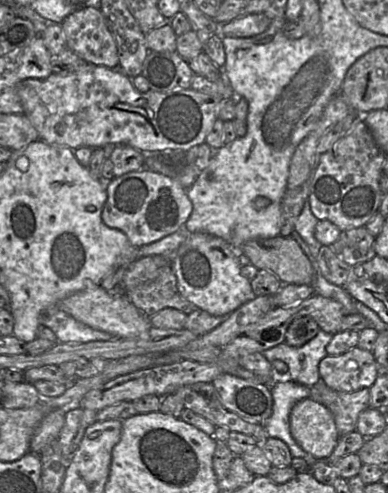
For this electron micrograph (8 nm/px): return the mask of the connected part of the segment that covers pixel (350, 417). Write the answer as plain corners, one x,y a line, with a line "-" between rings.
321,379
310,387
310,398
325,406
332,413
339,436
356,430
358,416
369,408
369,389
355,392
338,392

